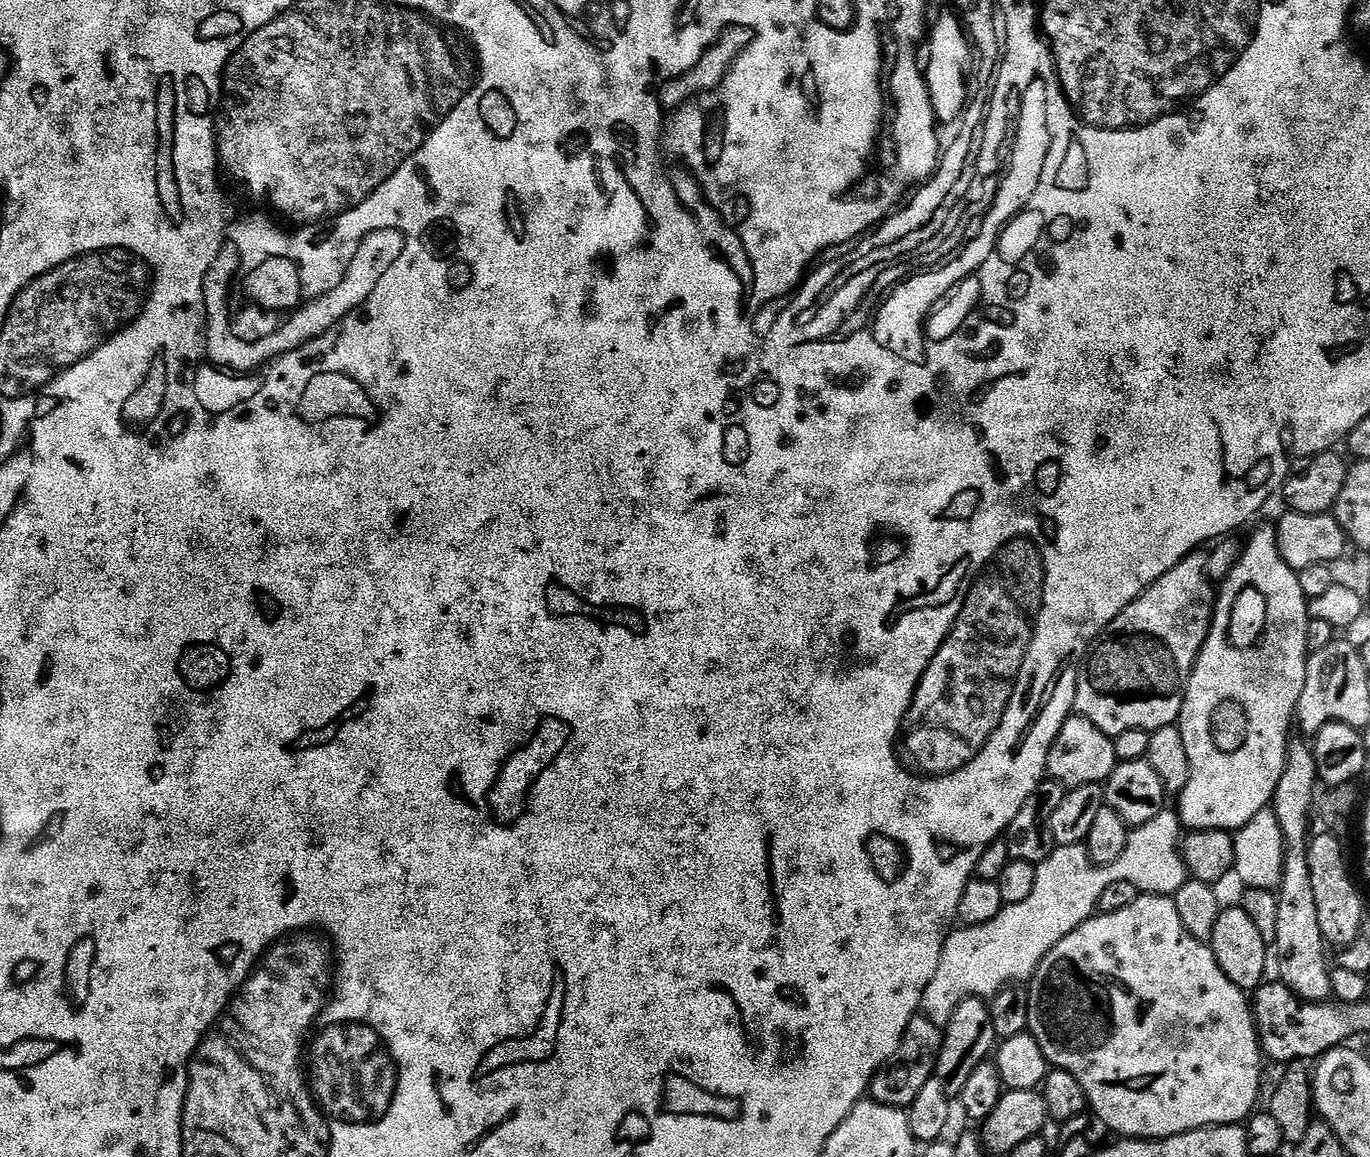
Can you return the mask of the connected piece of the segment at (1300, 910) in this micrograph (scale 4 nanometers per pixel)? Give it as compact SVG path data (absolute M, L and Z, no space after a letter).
M1289 743L1288 761L1282 778L1272 797L1271 809L1282 826L1284 835L1284 877L1278 889L1278 930L1274 945L1274 956L1280 959L1279 979L1298 998L1322 1004L1333 999L1332 968L1328 964L1329 949L1318 926L1318 901L1314 899L1314 886L1310 882L1310 817L1314 812L1314 801L1318 796L1316 762L1307 743Z

